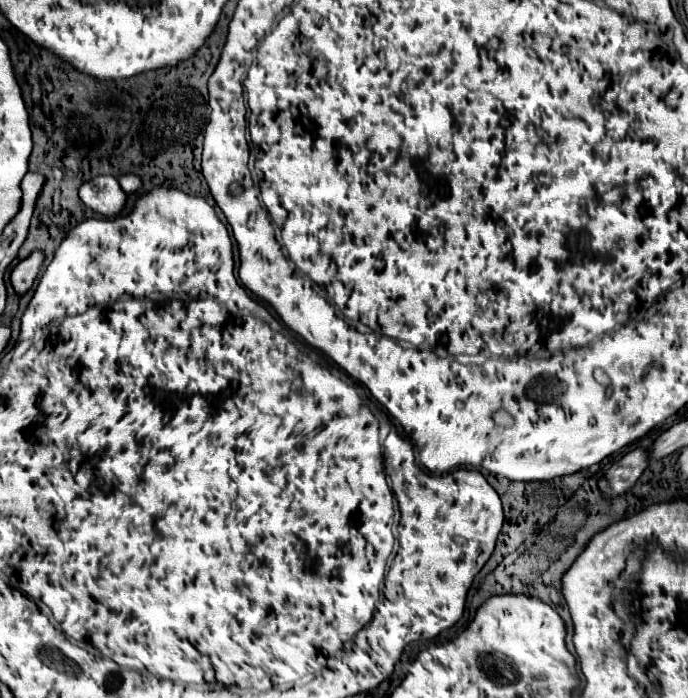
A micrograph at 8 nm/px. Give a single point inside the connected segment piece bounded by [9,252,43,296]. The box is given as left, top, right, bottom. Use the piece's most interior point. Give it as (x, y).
(23, 275)

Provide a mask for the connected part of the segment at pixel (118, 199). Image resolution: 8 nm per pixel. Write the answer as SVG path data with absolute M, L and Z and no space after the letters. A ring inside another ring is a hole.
M95 176L79 188L79 198L85 206L103 216L117 216L125 206L127 194L113 176Z

